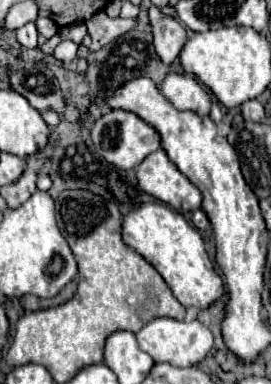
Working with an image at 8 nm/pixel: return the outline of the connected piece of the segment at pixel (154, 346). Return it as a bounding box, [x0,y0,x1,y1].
[136,317,212,367]

